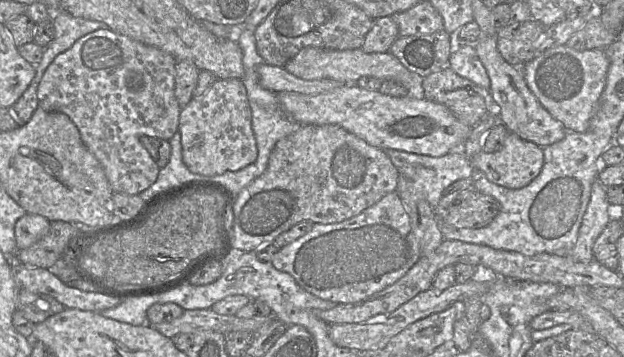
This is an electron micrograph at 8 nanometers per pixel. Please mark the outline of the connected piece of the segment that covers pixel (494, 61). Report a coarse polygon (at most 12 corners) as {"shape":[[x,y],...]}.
{"shape":[[496,35],[475,49],[509,132],[542,148],[569,132],[504,60]]}

